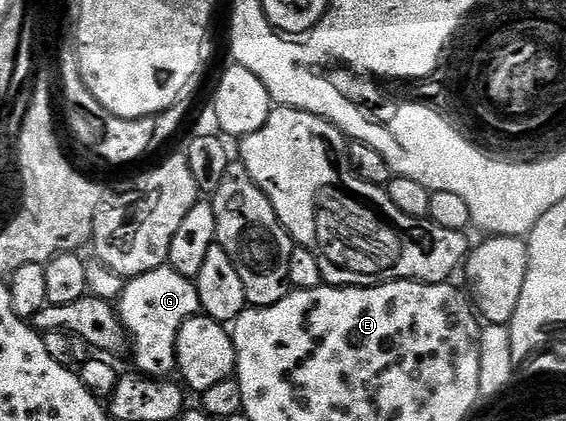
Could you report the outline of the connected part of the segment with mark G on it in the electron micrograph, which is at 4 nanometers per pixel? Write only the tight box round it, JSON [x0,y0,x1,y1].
[118,266,201,379]

